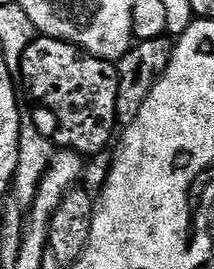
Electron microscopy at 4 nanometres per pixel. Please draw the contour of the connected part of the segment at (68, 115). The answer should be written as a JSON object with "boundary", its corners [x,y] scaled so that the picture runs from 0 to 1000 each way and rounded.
{"boundary":[[[173,130],[103,201],[89,279],[112,283],[154,364],[262,428],[280,494],[252,520],[285,554],[364,565],[393,587],[500,558],[523,502],[533,520],[551,491],[551,275],[528,227],[430,208],[299,149]]]}

